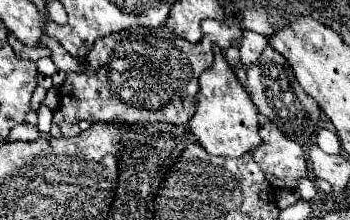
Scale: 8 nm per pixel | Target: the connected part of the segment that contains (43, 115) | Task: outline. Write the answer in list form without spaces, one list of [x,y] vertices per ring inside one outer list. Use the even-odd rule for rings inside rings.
[[[42,105],[38,109],[38,127],[40,127],[42,133],[50,133],[50,127],[52,127],[52,111],[46,105]]]

